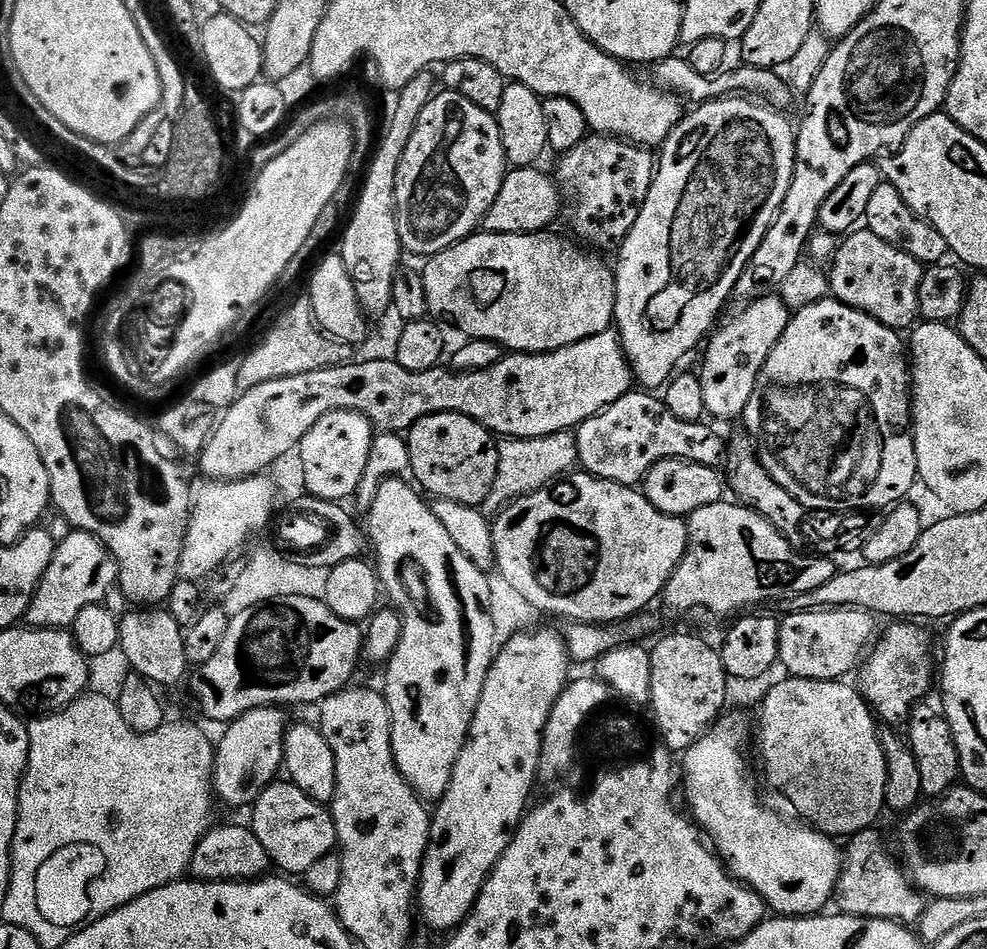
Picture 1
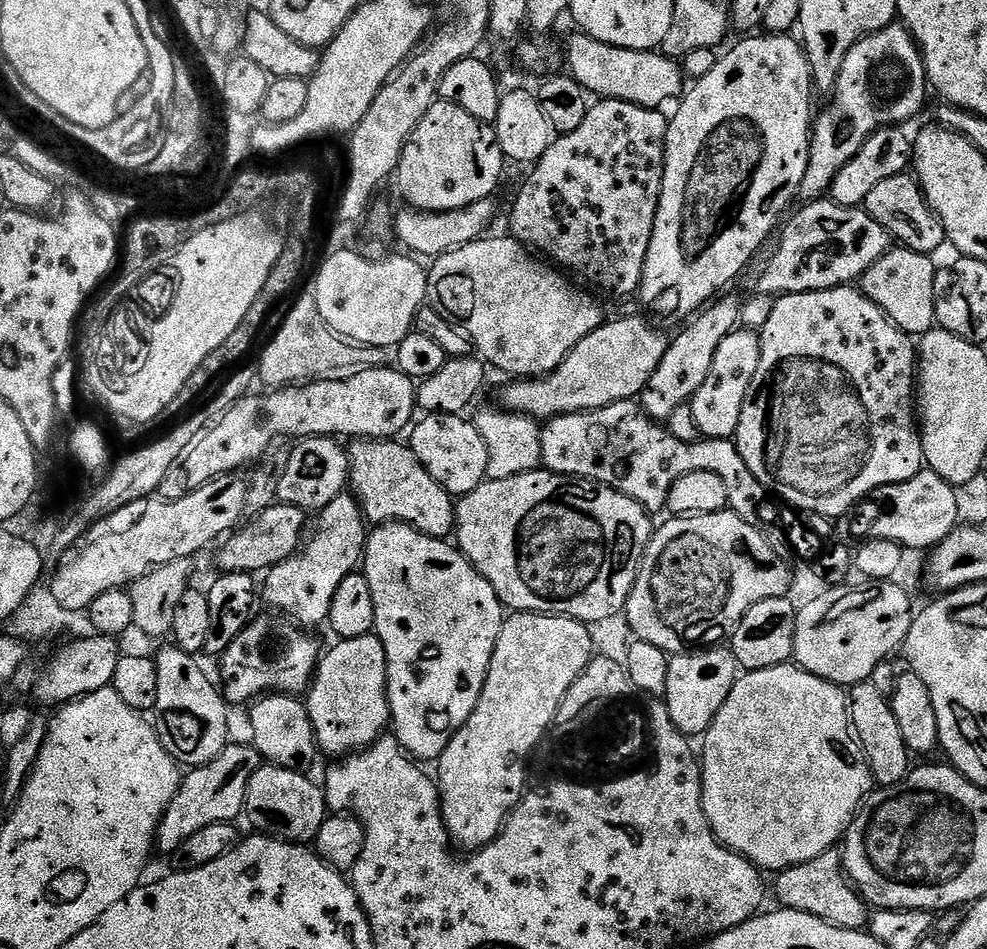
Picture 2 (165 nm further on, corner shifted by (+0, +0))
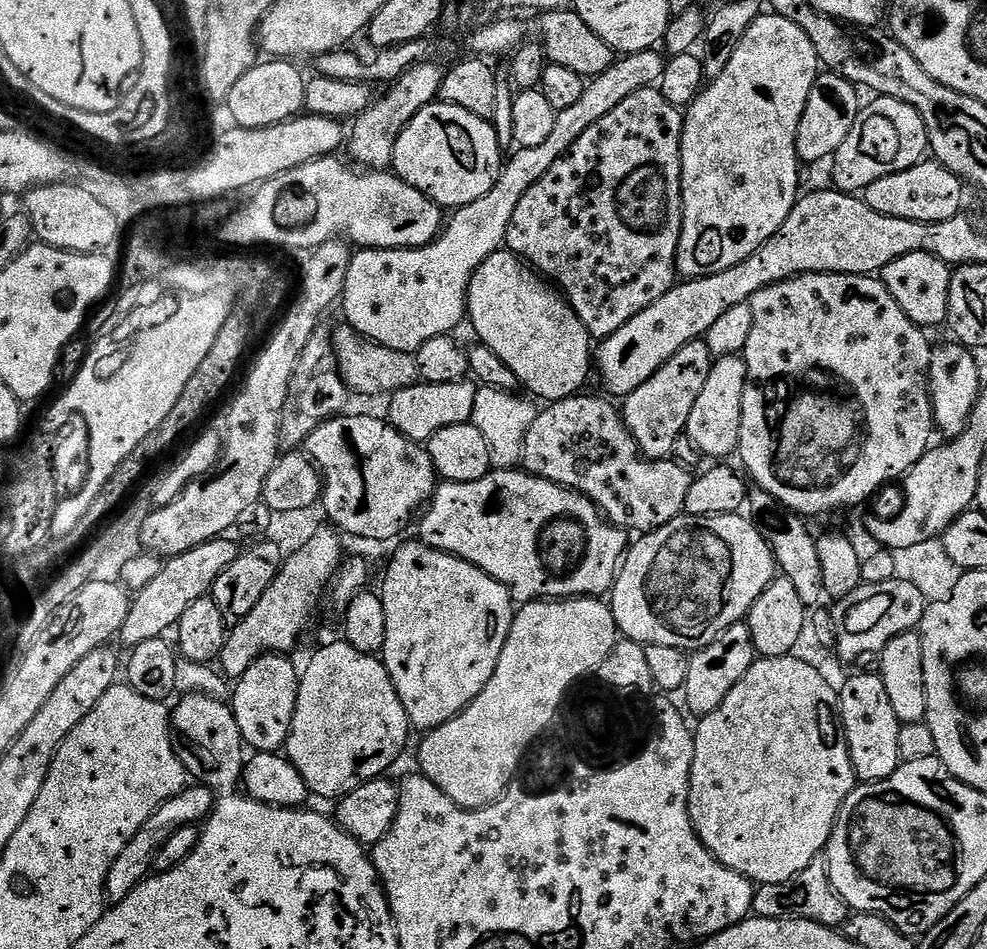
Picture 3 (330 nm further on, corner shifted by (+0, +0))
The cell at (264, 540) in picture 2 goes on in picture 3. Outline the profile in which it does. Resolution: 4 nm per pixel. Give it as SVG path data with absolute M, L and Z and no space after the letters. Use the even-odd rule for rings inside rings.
M217 538L202 546L194 546L194 550L186 550L164 560L164 569L142 591L131 597L132 605L126 614L126 622L122 622L118 637L119 643L125 644L125 649L131 650L142 642L159 640L165 634L171 633L188 607L193 602L198 602L198 598L211 593L212 584L240 557L242 551L241 545L238 546L228 539L232 538Z

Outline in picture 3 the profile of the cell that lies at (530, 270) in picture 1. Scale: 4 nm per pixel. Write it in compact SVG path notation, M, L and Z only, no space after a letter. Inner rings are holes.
M501 250L490 254L482 266L473 272L468 283L467 319L472 320L475 339L486 345L510 371L521 380L533 397L541 396L544 402L565 400L585 391L584 383L594 372L594 341L586 326L578 318L567 299L555 287L549 286L525 261L513 252Z

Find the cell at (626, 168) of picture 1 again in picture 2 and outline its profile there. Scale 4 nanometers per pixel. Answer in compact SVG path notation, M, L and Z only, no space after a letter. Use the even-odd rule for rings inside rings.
M597 99L593 103L592 109L586 114L586 118L582 121L582 126L578 126L578 130L570 130L557 135L553 139L550 150L546 150L546 154L542 154L542 158L536 164L531 165L529 172L532 173L525 178L524 185L521 186L520 193L517 194L516 201L512 204L512 217L508 220L509 226L512 227L512 232L510 231L511 239L517 240L519 244L525 245L537 253L545 252L545 254L540 254L547 257L553 265L567 270L573 277L581 276L582 279L589 280L593 284L591 287L601 297L635 297L640 290L642 270L646 266L646 254L650 250L650 238L654 234L654 218L658 214L660 187L662 186L662 174L664 173L664 155L666 154L666 134L668 133L669 122L669 117L667 115L663 116L664 114L663 111L654 108L643 108L630 102Z

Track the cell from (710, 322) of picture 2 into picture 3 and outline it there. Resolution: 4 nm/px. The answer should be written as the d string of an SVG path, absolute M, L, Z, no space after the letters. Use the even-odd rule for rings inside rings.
M707 339L692 340L662 370L658 370L638 390L634 390L623 401L622 415L634 442L643 456L650 460L663 460L672 456L674 442L685 435L690 422L690 410L694 410L694 402L698 402L698 394L706 386L706 378L710 378L710 370L714 363L712 351L708 349Z

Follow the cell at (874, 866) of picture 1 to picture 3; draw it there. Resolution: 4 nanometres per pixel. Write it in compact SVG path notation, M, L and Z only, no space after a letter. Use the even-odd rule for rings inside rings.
M820 858L786 882L759 885L752 894L752 912L761 920L809 920L835 929L844 925L850 915L847 902L836 893L830 882L827 863Z

